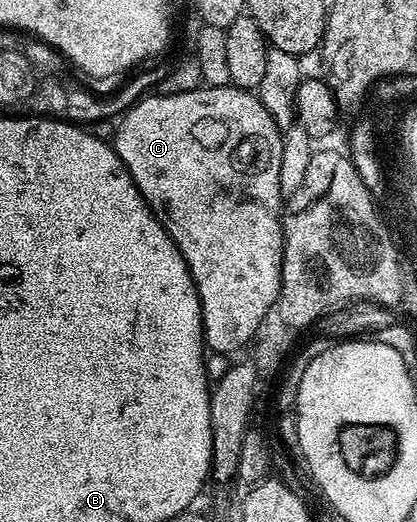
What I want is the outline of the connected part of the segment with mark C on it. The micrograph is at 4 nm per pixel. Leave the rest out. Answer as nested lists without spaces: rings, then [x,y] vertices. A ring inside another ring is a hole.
[[[208,86],[198,90],[181,92],[180,94],[156,93],[155,98],[144,96],[122,115],[119,127],[115,130],[113,145],[117,156],[125,164],[129,176],[137,184],[141,196],[149,204],[153,213],[162,215],[165,232],[177,244],[185,264],[195,281],[197,296],[201,304],[203,317],[203,341],[208,351],[216,350],[219,354],[231,354],[239,350],[247,341],[258,335],[260,327],[272,313],[273,307],[279,300],[279,285],[281,284],[281,268],[283,267],[283,224],[281,221],[281,158],[282,133],[279,132],[273,116],[266,111],[265,104],[258,93],[242,90],[236,86]]]

